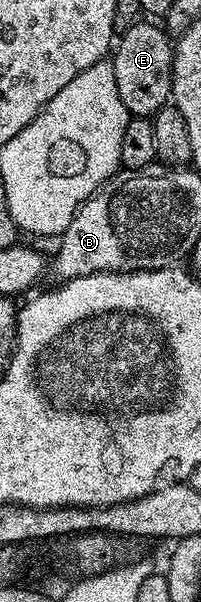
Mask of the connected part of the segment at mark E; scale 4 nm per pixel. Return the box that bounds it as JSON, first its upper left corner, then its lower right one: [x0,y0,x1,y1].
[111,21,174,119]

